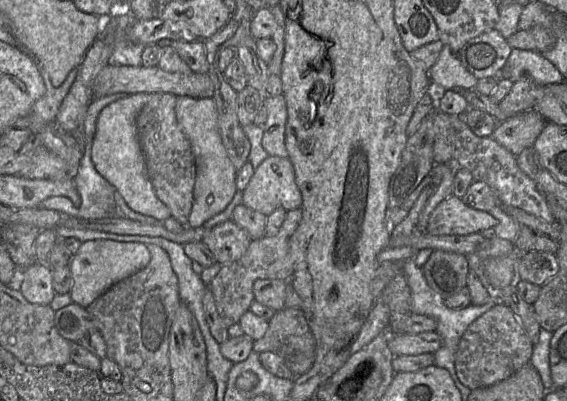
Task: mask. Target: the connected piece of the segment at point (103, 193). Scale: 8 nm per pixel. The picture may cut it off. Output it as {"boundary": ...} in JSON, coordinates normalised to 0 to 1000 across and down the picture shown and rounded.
{"boundary":[[[203,232],[198,237],[185,239],[175,254],[169,254],[168,247],[162,249],[159,262],[153,269],[148,307],[145,307],[145,339],[148,337],[150,352],[150,377],[148,387],[141,401],[141,411],[138,416],[136,434],[132,436],[131,454],[134,469],[143,491],[143,506],[139,514],[134,514],[129,501],[115,489],[95,489],[86,491],[76,499],[71,506],[72,519],[97,524],[104,529],[116,531],[125,539],[132,539],[141,546],[150,549],[171,549],[187,541],[198,541],[201,529],[205,526],[205,506],[201,499],[201,481],[205,471],[169,424],[164,404],[162,404],[162,354],[169,329],[169,307],[173,289],[180,272],[192,262],[198,254],[203,254],[210,247],[222,242],[224,232]]]}

